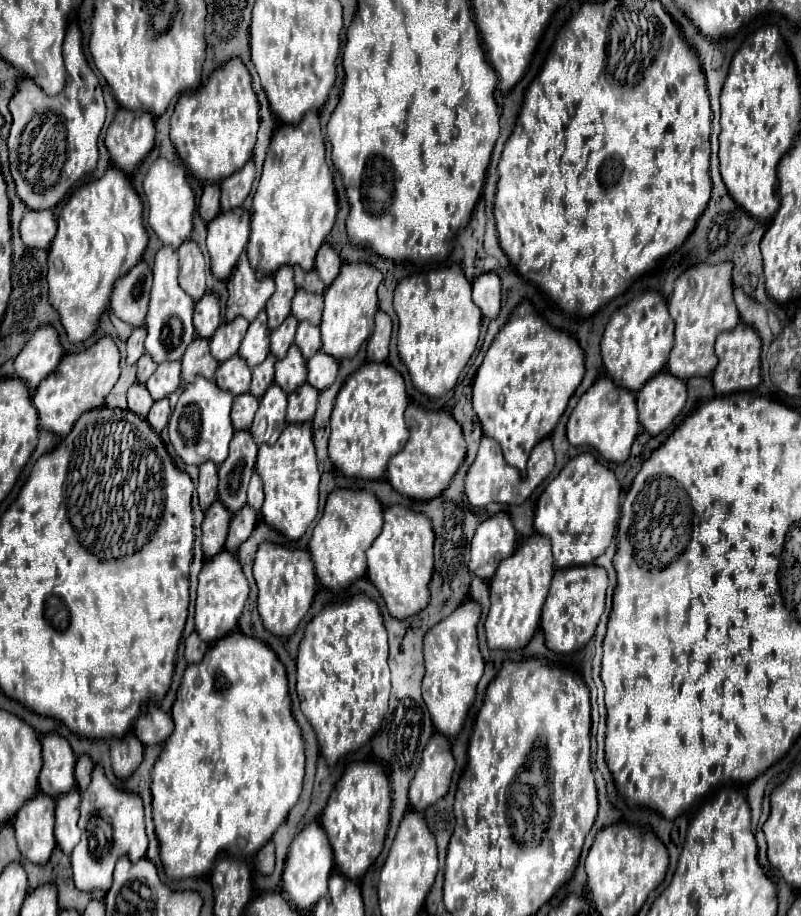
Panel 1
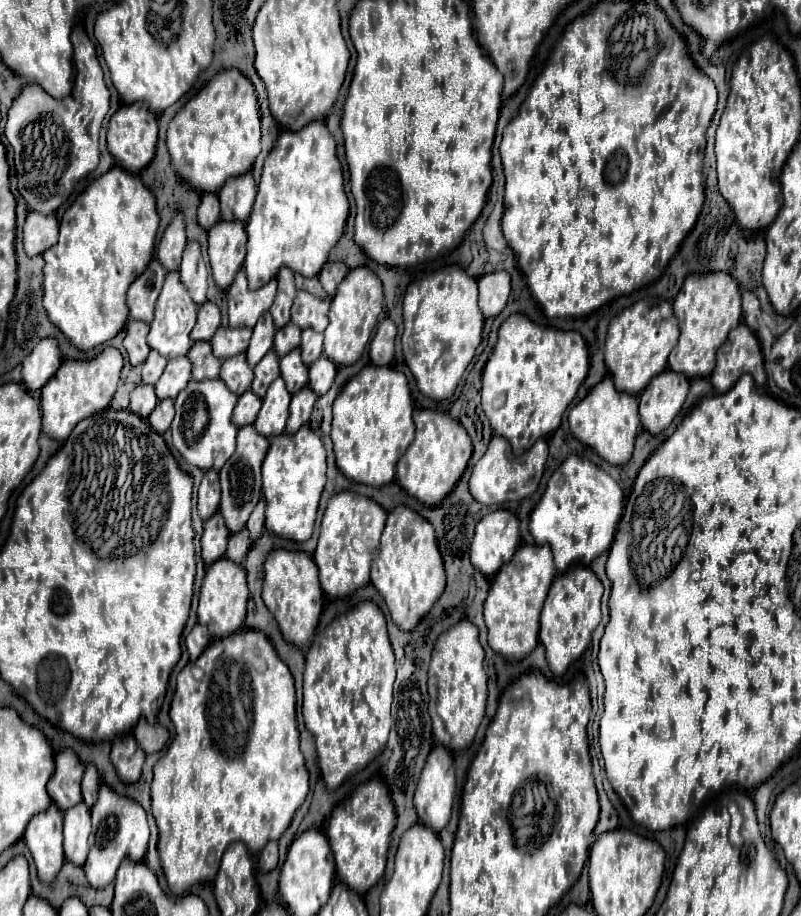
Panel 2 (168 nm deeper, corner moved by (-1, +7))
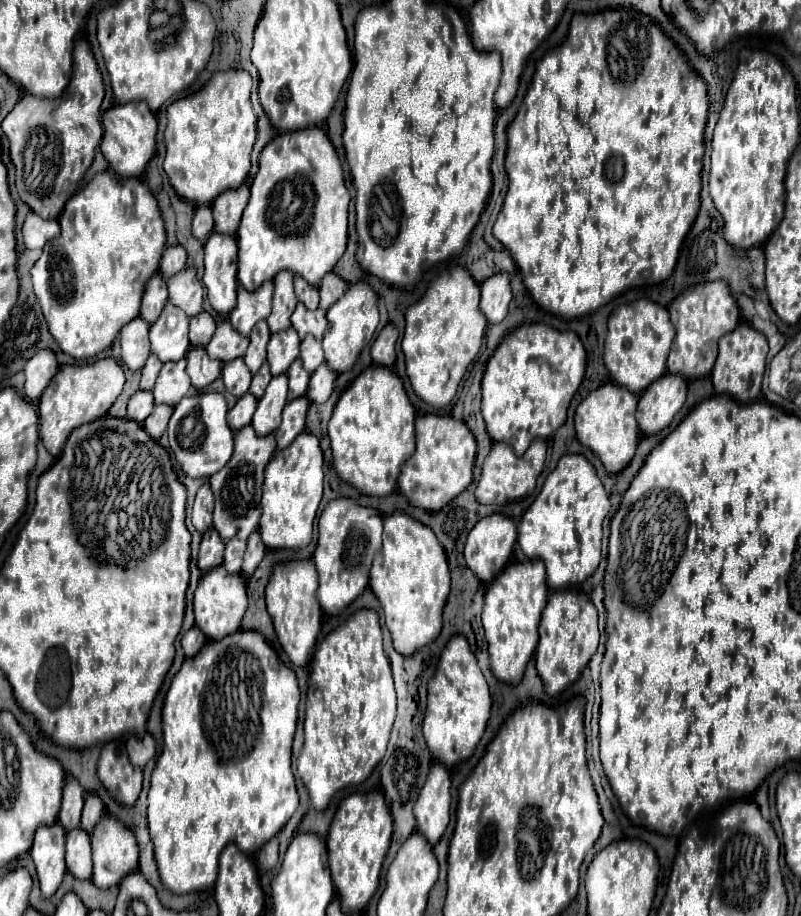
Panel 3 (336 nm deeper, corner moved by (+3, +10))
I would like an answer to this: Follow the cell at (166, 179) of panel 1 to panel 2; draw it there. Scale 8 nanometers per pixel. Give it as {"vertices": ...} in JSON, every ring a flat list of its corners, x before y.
{"vertices":[[176,210,172,214,172,220,162,236,162,242,158,246,156,258,166,270,176,270,180,264,182,250,186,246,186,226,184,226,184,214,182,210]]}

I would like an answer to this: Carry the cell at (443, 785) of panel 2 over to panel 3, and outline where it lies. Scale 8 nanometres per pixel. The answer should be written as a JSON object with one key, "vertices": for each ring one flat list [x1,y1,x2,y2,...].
{"vertices":[[434,763,414,805,418,833,436,845,450,823,450,775,444,765]]}

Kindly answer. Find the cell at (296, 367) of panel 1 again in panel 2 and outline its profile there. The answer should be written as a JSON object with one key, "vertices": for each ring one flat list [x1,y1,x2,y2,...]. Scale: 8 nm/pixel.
{"vertices":[[298,348,280,358,280,376,292,394,308,384,308,366,302,362]]}

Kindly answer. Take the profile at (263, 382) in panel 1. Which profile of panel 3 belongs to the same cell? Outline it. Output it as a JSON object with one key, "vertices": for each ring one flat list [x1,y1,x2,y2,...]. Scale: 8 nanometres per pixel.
{"vertices":[[264,363,262,367,260,367,260,371,252,377,252,385,250,385,250,393,256,397,256,399,260,399,262,397,262,393,264,393,264,389,268,387,268,383,270,383,270,379,272,379,272,373,270,373,270,367,268,367,268,363]]}

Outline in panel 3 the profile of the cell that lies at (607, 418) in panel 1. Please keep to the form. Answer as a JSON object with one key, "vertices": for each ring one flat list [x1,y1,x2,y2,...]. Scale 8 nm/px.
{"vertices":[[608,383,592,391,576,409,574,425,576,425,576,435,580,443,592,449,600,457,604,469,610,475,618,475,620,471,624,471,624,467,632,461,636,453,636,445,638,445,636,405,638,405,636,393,630,393,620,385]]}

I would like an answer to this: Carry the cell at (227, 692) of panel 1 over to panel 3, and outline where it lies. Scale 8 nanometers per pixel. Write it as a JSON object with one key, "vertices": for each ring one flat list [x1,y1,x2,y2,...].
{"vertices":[[236,631,220,641,206,643,202,653,198,653,198,657,186,659,182,669,172,679,172,685,168,689,168,695,162,707,164,745,162,745,162,755,158,757,156,767,152,771,152,787,148,793,146,817,148,817,150,839,154,841,154,857,158,857,160,879,164,887,168,887,174,895,186,895,194,891,212,889,216,881,218,855,230,841,234,841,238,849,242,849,246,855,252,855,256,853,254,849,260,849,266,841,270,841,294,815,298,807,298,791,296,791,290,759,292,759,292,739,294,739,296,721,298,721,298,701,300,701,300,689,296,683,296,673,278,659,274,649,256,631]]}

